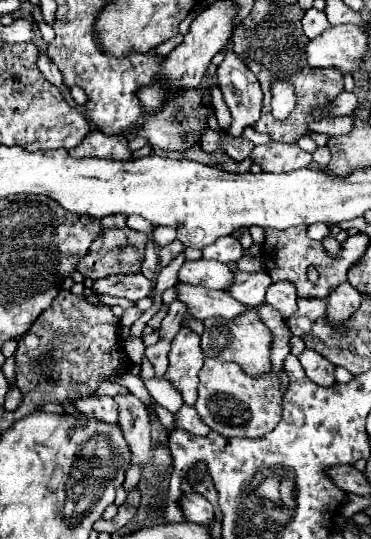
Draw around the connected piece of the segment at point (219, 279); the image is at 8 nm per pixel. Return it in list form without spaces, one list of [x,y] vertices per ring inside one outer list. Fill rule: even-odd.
[[[186,260],[178,272],[178,282],[188,284],[200,284],[214,290],[224,290],[228,284],[232,284],[232,272],[226,264],[216,260]]]

